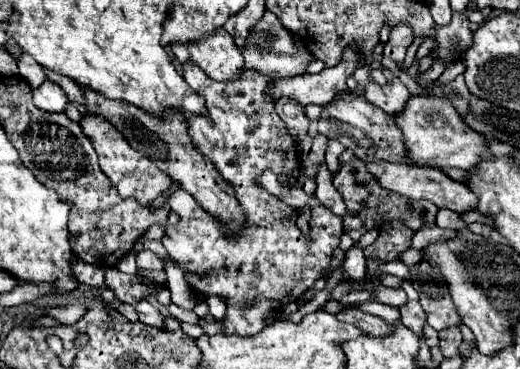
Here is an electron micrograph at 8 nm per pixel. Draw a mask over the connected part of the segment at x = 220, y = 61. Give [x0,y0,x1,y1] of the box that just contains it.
[170,28,244,80]

